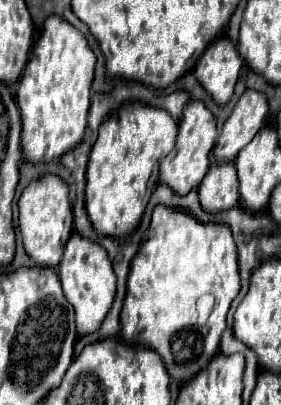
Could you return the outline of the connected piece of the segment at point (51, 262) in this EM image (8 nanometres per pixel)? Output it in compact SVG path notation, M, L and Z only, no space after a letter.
M43 175L23 189L17 207L19 207L19 229L23 235L23 247L27 255L39 267L57 267L63 257L65 243L73 231L73 215L67 183L57 175Z

